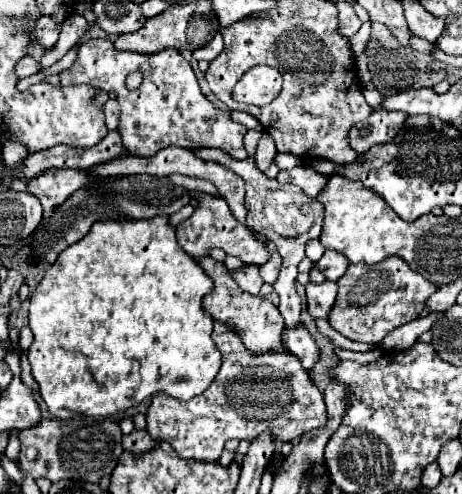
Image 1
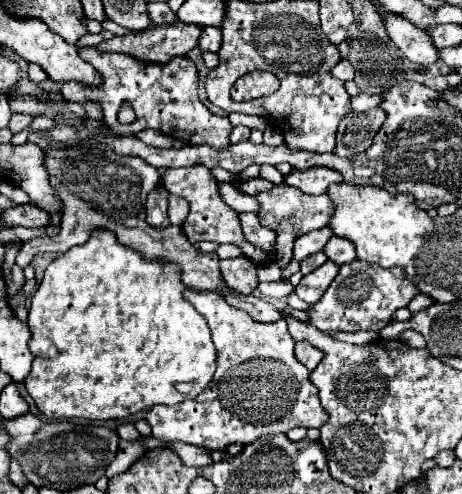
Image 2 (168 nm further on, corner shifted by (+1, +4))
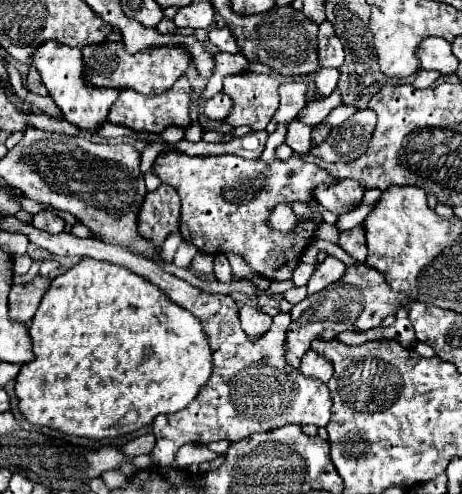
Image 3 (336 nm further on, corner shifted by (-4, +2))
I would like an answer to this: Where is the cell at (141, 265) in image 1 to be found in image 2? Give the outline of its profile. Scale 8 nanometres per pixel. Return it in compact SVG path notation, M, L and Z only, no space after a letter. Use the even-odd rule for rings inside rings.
M104 228L92 230L88 242L58 256L46 268L38 290L30 298L28 312L34 362L24 384L38 410L54 420L110 420L148 410L156 404L180 404L206 390L216 370L216 346L208 324L184 298L188 286L180 274L182 270L174 262L144 258L138 250L120 244L116 234ZM190 380L196 384L188 394L174 388L174 382Z

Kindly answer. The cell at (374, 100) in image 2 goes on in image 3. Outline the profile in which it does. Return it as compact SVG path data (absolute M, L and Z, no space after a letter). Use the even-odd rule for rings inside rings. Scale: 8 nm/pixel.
M337 106L335 110L331 110L331 114L321 122L321 124L331 124L331 128L339 126L341 122L345 122L349 116L353 116L357 112L357 108L351 108L351 106Z

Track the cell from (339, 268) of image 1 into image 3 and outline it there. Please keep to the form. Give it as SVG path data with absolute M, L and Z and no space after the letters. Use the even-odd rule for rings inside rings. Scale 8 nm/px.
M357 224L355 228L341 232L339 246L341 246L349 256L353 256L357 262L365 262L367 244L365 244L365 228L363 228L363 224Z

